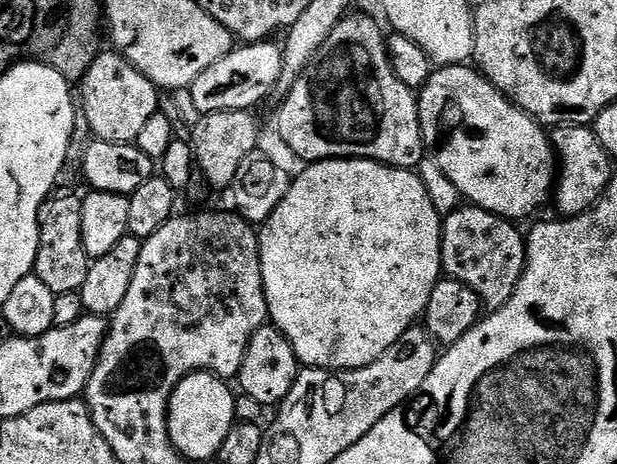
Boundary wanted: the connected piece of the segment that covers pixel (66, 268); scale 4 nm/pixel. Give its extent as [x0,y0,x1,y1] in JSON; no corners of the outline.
[33,193,91,295]

